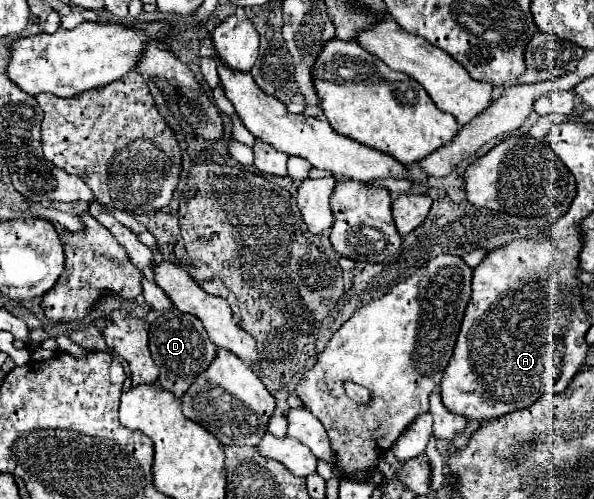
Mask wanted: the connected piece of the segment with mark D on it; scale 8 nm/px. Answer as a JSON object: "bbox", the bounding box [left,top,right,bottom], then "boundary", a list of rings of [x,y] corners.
{"bbox":[149,309,217,397],"boundary":[[[169,309],[149,325],[149,349],[155,365],[159,367],[159,385],[173,391],[177,397],[187,393],[191,383],[207,371],[217,353],[217,346],[209,339],[201,321],[191,322],[191,316],[177,309]]]}

